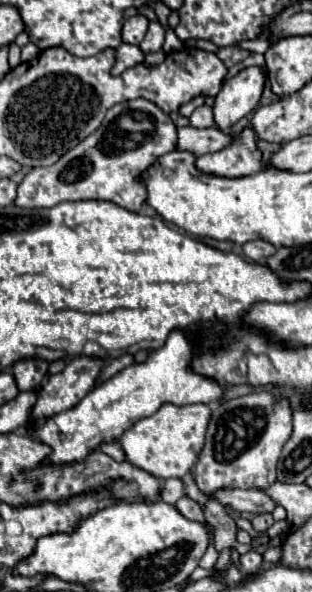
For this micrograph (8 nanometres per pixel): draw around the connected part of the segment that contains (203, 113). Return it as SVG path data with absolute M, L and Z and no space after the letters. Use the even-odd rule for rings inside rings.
M208 105L198 107L198 109L190 115L190 125L192 125L192 127L212 127L212 125L214 125L214 119L212 119L210 107L208 107Z

